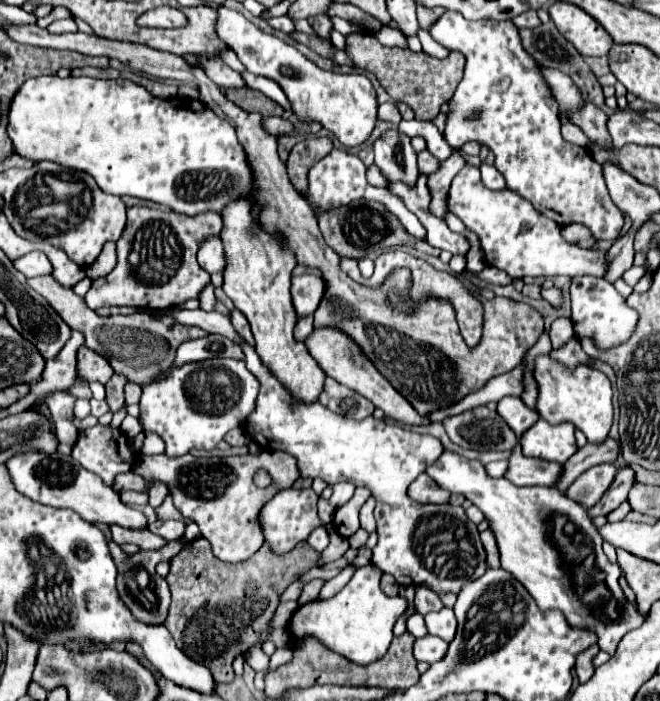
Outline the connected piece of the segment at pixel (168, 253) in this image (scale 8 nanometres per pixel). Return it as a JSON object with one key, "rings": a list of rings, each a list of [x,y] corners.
{"rings":[[[132,206],[128,208],[128,220],[126,228],[116,242],[118,250],[118,264],[116,268],[104,276],[92,282],[92,288],[84,296],[86,304],[90,308],[102,308],[102,306],[140,306],[148,310],[164,310],[168,306],[184,304],[190,298],[198,298],[204,286],[210,282],[208,272],[204,272],[196,260],[198,248],[208,236],[220,236],[222,232],[222,218],[214,214],[202,214],[202,216],[184,216],[176,212],[164,212],[164,210],[150,210]]]}

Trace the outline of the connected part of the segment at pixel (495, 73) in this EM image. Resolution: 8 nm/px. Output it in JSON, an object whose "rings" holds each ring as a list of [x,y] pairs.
{"rings":[[[448,10],[448,12],[444,12],[444,14],[442,14],[442,16],[440,16],[432,26],[430,26],[428,32],[430,32],[430,36],[432,36],[436,42],[440,42],[444,48],[448,48],[448,50],[456,50],[456,52],[462,52],[462,54],[466,56],[464,78],[462,78],[462,82],[458,84],[456,94],[454,94],[452,100],[450,100],[450,114],[448,114],[446,130],[444,130],[444,138],[448,140],[448,144],[450,144],[450,146],[456,146],[456,150],[458,150],[458,146],[462,146],[462,144],[468,142],[468,140],[476,140],[476,142],[480,142],[480,144],[486,144],[486,146],[494,152],[494,156],[496,156],[494,166],[496,166],[496,170],[504,176],[508,188],[510,188],[512,192],[520,194],[524,200],[528,200],[536,210],[540,210],[542,214],[548,212],[548,210],[556,212],[558,216],[550,216],[550,218],[554,218],[560,226],[566,226],[566,224],[584,224],[584,226],[590,228],[590,232],[596,236],[596,240],[614,240],[614,238],[618,238],[620,228],[622,228],[622,224],[624,224],[624,218],[622,218],[622,212],[616,208],[616,204],[614,204],[614,202],[610,200],[610,196],[608,196],[608,188],[606,188],[606,184],[604,184],[602,170],[600,170],[602,166],[600,166],[598,162],[592,160],[592,156],[590,156],[590,152],[588,152],[586,148],[580,148],[580,146],[568,144],[568,142],[562,138],[562,134],[560,134],[558,104],[554,102],[554,98],[550,96],[550,92],[548,92],[544,80],[540,78],[534,60],[530,60],[530,56],[524,52],[524,48],[522,48],[522,44],[520,44],[518,28],[514,26],[514,22],[512,22],[512,20],[506,20],[506,22],[496,22],[496,20],[478,20],[478,22],[472,22],[472,20],[466,20],[460,12],[450,12],[450,10]]]}

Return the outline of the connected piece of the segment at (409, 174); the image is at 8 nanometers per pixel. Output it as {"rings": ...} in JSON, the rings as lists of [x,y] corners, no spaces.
{"rings":[[[386,130],[374,142],[374,164],[380,168],[388,184],[404,182],[408,186],[416,186],[420,176],[418,172],[418,156],[410,146],[410,138],[398,134],[398,130]]]}

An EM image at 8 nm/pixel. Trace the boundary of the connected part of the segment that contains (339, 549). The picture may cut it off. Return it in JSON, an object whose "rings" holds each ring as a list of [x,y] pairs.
{"rings":[[[332,536],[328,548],[322,552],[324,560],[322,560],[320,566],[324,566],[326,562],[332,562],[332,560],[338,560],[346,550],[348,550],[348,540],[342,538],[342,536]]]}

